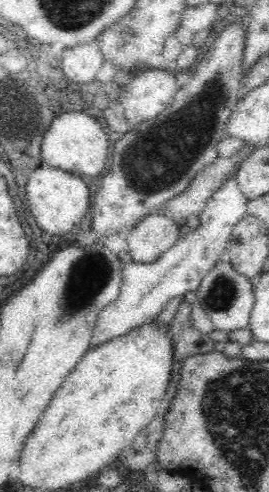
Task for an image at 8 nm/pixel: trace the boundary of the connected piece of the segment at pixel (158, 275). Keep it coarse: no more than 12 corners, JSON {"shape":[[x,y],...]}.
{"shape":[[237,170],[197,228],[151,262],[124,264],[90,348],[155,319],[226,258],[248,215]]}

